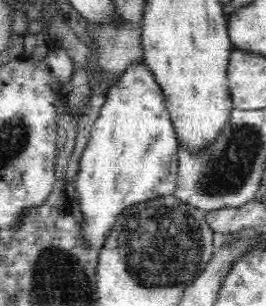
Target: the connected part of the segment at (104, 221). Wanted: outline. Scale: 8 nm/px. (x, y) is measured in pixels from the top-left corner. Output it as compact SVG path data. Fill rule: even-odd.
M144 62L130 65L118 82L108 90L79 161L76 201L79 202L84 220L83 224L79 224L78 230L84 235L86 243L92 246L103 245L125 208L174 194L179 166L178 146L176 131L166 108L165 96L150 67Z

